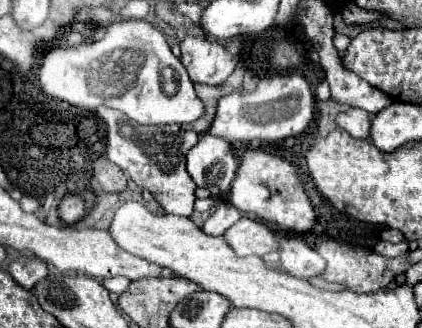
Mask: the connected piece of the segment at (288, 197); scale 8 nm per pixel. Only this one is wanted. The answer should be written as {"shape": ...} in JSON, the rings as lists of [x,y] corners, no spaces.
{"shape":[[[247,150],[243,154],[237,176],[231,186],[231,204],[239,212],[255,214],[261,220],[271,222],[281,230],[307,232],[315,224],[315,212],[303,190],[297,168],[285,158],[265,150]]]}

